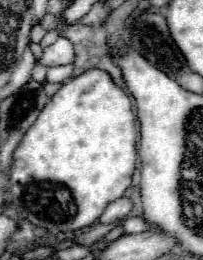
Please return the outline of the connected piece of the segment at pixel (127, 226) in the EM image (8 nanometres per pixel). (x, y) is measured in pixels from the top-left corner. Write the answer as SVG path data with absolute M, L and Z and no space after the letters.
M132 217L132 219L122 221L122 229L124 233L142 233L148 229L148 223L142 217Z

